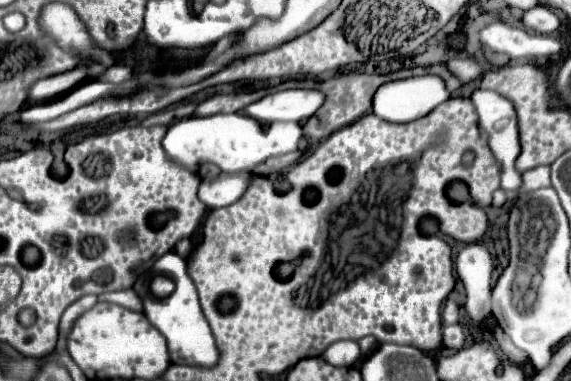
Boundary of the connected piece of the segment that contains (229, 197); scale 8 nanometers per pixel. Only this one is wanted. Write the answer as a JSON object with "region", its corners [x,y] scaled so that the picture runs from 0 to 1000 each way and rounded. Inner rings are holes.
{"region":[[[413,451],[413,457],[382,457],[378,467],[354,472],[347,493],[347,520],[371,551],[371,546],[389,546],[406,530],[413,530],[427,499],[434,493],[438,457],[431,451]]]}

